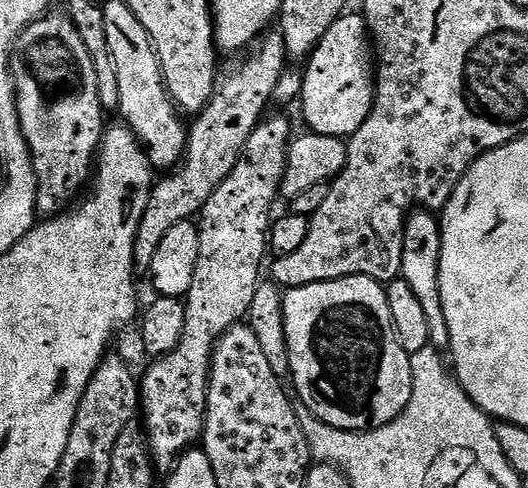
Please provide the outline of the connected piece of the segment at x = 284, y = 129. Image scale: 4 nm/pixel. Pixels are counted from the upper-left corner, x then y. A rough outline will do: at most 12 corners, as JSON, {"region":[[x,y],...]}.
{"region":[[262,119],[201,210],[183,341],[139,383],[158,468],[202,438],[248,316],[291,142]]}

